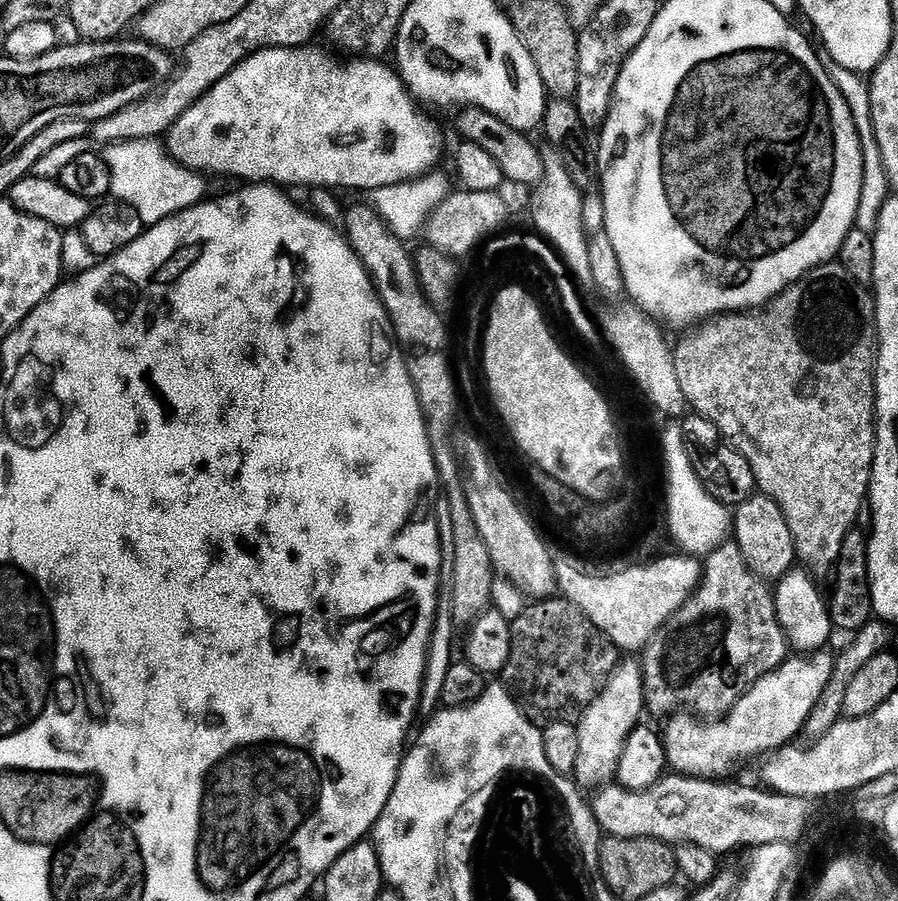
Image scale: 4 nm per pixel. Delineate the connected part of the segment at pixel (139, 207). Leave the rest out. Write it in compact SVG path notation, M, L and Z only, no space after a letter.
M156 138L115 141L107 145L102 154L110 170L111 195L134 208L147 227L203 203L208 194L207 179L201 173L177 163L169 155L167 147L158 141Z

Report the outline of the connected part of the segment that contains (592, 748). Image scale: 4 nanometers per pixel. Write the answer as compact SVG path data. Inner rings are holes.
M624 658L612 671L606 686L594 698L594 702L584 709L579 717L578 766L574 776L581 785L607 785L616 775L616 767L628 736L641 723L640 715L645 715L644 676L642 664L636 658Z

